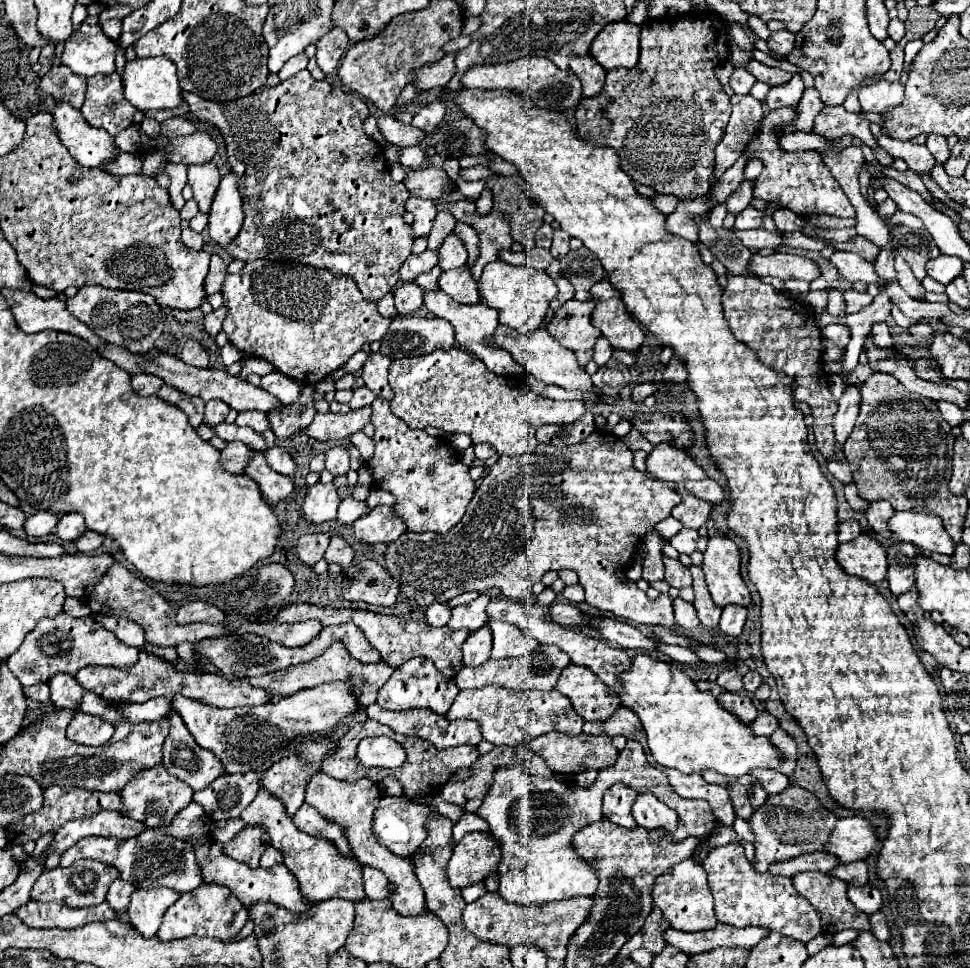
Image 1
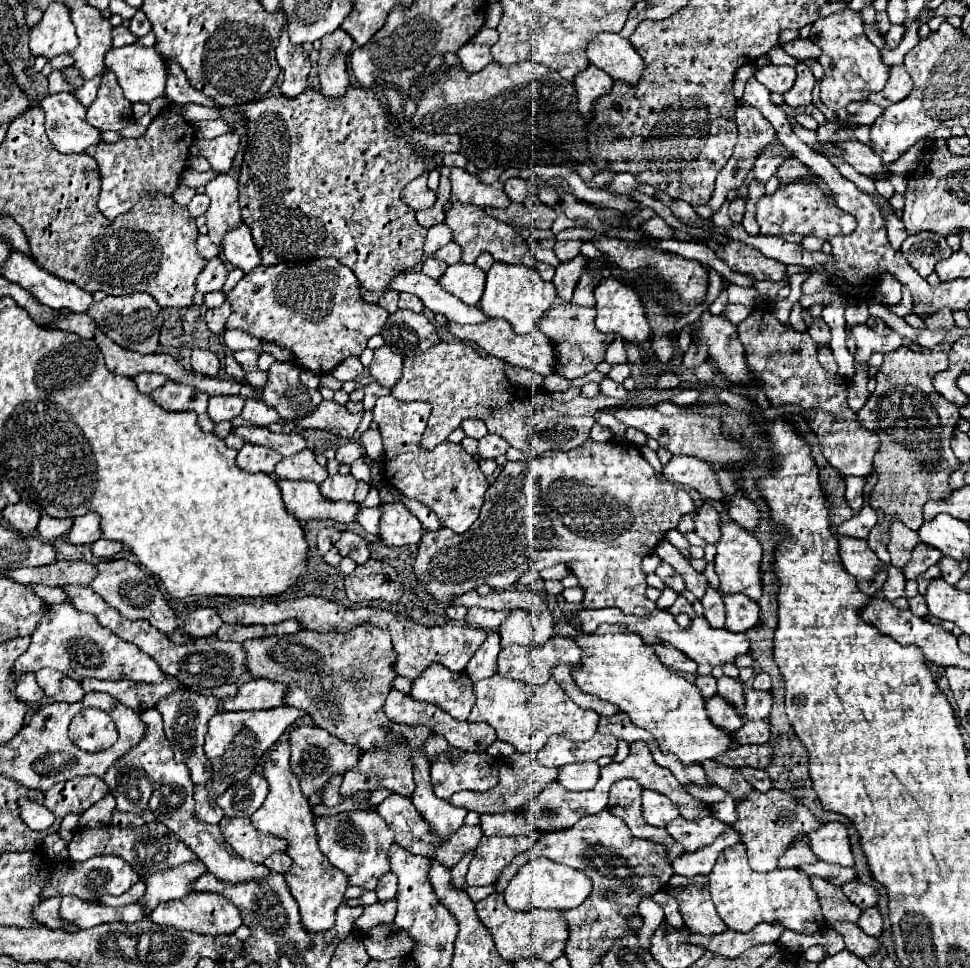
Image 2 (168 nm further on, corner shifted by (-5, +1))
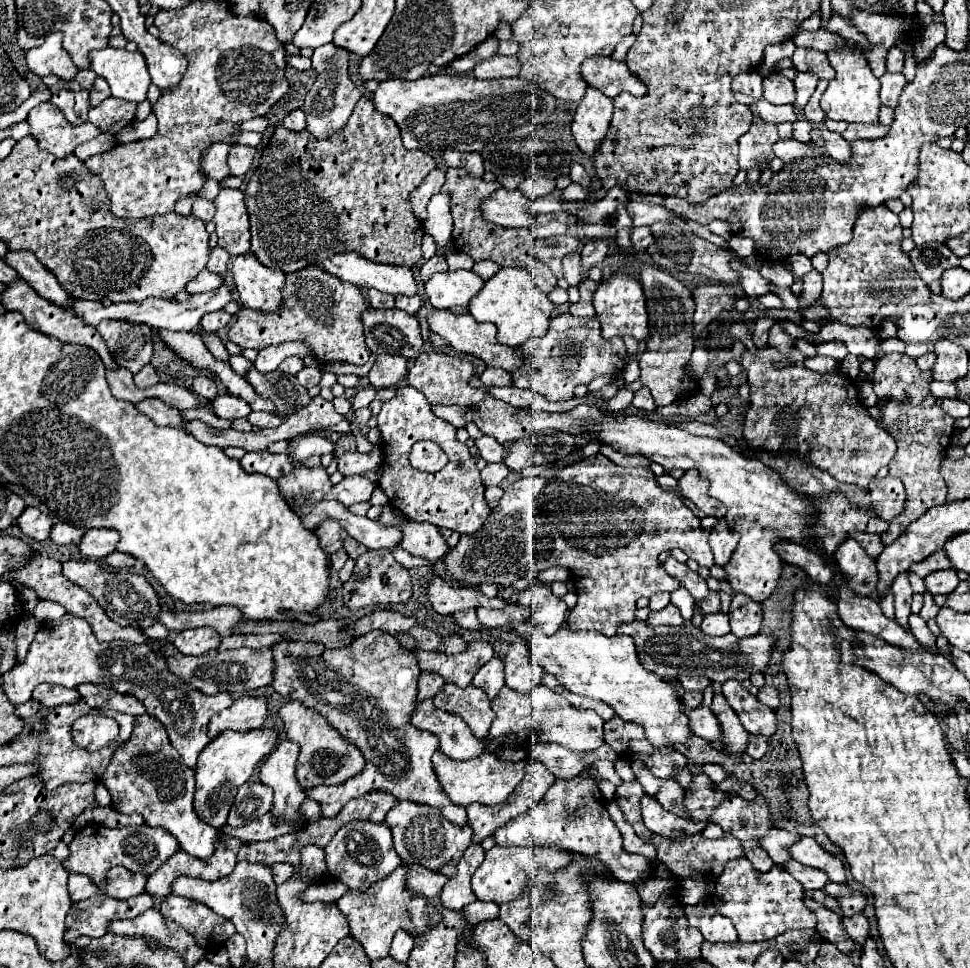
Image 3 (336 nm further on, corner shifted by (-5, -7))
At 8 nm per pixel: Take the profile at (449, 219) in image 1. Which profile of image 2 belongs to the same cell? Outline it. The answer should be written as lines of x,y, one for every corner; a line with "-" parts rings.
451,168
451,196
443,204
443,212
449,212
453,202
473,204
473,206
509,206
509,196
503,192
503,182
481,184
473,174
461,168

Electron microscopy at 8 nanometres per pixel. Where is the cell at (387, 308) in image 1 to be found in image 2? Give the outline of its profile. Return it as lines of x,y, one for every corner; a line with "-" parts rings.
385,290
385,292
381,294
381,298
379,298
379,304
381,304
387,312
395,314
395,312
397,312
397,300
399,300
399,294
397,294
395,290

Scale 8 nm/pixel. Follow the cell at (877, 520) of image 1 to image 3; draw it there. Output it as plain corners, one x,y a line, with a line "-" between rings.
899,574
895,584
891,586
891,592
895,596
895,618
899,626
909,628
909,616
911,616
911,586
907,580
907,574

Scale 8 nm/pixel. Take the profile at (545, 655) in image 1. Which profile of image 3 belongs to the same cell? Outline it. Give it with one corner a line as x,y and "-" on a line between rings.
513,642
505,658
505,686
517,692
529,692
541,684
541,668
529,658
525,642

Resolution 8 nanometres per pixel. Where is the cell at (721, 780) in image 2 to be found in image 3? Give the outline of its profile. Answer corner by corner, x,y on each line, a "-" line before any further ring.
697,772
693,774
691,784
685,788
683,806
685,806
689,820
705,822
709,814
713,812
713,808
719,806
723,798
727,798
727,794
713,790
713,784
709,782
709,778
703,772

